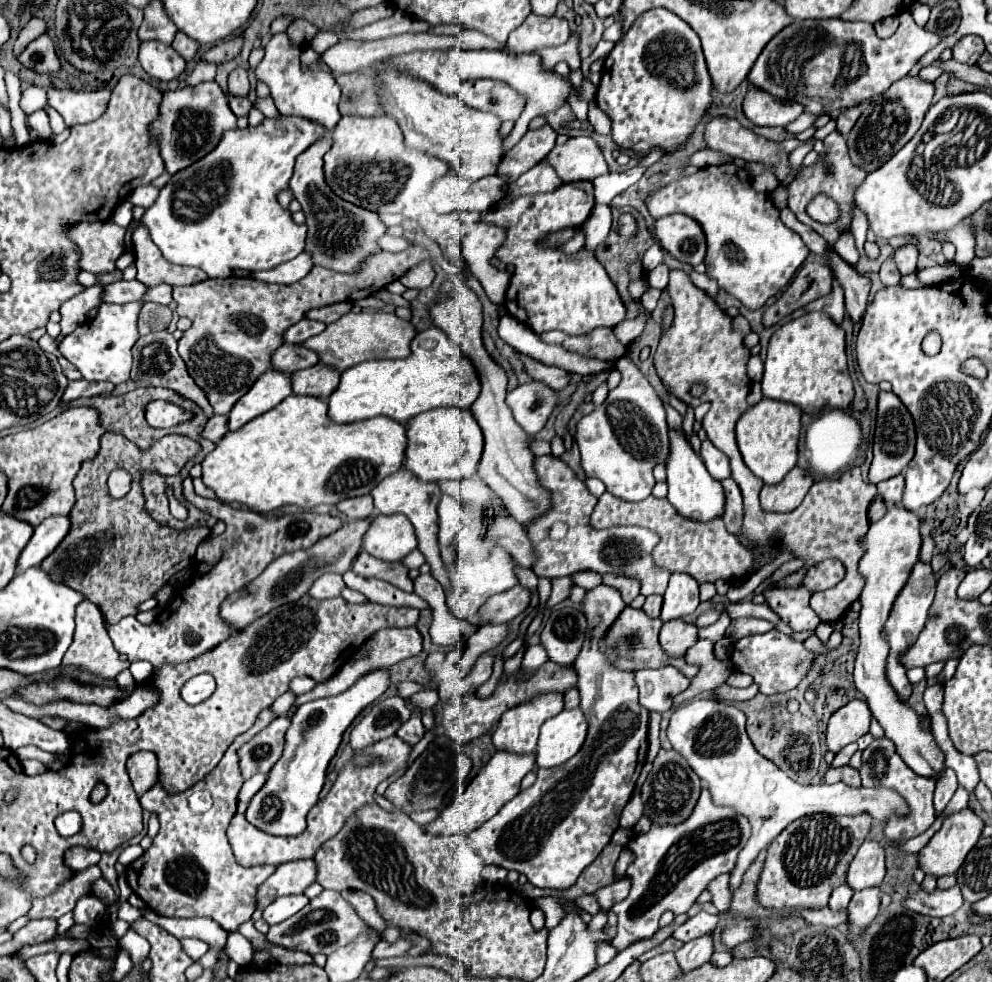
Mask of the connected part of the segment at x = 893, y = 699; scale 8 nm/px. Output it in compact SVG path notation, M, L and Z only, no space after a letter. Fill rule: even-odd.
M889 506L885 516L877 522L873 522L867 530L867 534L861 540L861 546L865 554L859 560L859 574L865 578L865 586L861 590L859 602L859 634L861 644L855 660L855 686L859 692L865 694L865 700L873 712L873 716L879 720L879 724L885 730L885 736L893 738L897 752L901 758L917 770L921 776L933 776L939 778L943 770L943 752L937 748L931 732L921 730L919 720L921 716L911 710L909 704L903 704L895 692L891 690L887 678L885 678L885 658L887 658L887 646L881 638L881 628L901 592L901 588L907 584L911 568L919 560L921 550L921 518L915 512L909 512L905 508Z

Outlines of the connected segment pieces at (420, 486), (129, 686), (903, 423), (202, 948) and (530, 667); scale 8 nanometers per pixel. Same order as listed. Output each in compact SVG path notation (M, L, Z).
M401 468L399 472L391 474L383 482L379 482L373 488L371 496L375 500L375 510L379 514L397 514L397 512L401 512L401 514L405 514L409 518L409 522L415 528L417 540L419 540L419 550L423 552L423 556L427 558L429 564L435 564L437 560L441 560L439 544L437 544L437 504L441 500L439 484L435 484L435 482L421 482L421 480L413 478L409 474L409 470Z
M123 670L115 680L117 680L119 690L121 690L121 692L125 692L125 694L131 694L131 690L135 688L135 680L133 680L133 676L131 676L131 672L129 672L129 670Z
M881 392L877 400L877 422L875 422L875 440L873 440L873 462L869 468L869 480L873 484L897 476L915 454L915 428L913 418L903 406L903 402L893 392Z
M183 938L181 944L183 944L185 952L187 952L193 960L199 960L203 954L207 954L207 952L211 950L209 944L205 944L203 940L197 940L197 938Z
M537 644L537 646L529 646L527 650L525 650L525 656L523 656L523 664L521 664L521 668L523 668L523 678L527 678L533 670L537 670L543 662L547 662L549 658L547 658L547 654L545 654L545 650L543 650L543 646L541 644Z

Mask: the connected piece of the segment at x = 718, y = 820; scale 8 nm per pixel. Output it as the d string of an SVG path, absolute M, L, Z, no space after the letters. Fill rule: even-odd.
M707 790L701 792L691 818L681 822L681 826L651 826L645 836L631 838L627 844L635 852L635 862L627 868L631 892L625 900L611 906L619 922L617 934L609 944L615 950L623 950L629 942L655 934L659 916L665 910L673 914L687 912L715 876L733 870L733 862L747 838L747 818L741 818L735 810L715 806Z

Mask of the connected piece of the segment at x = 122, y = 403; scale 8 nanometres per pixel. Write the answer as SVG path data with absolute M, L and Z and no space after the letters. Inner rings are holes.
M137 388L133 392L127 392L123 396L97 396L97 398L81 398L81 400L73 400L73 402L59 402L59 408L61 410L69 410L69 408L77 408L77 406L89 406L89 408L95 408L99 412L99 424L107 430L107 432L117 432L117 434L123 434L127 440L131 440L133 444L139 446L139 450L149 450L153 446L153 442L157 442L159 438L167 436L167 434L181 434L181 436L187 436L187 438L193 438L197 440L199 438L199 432L201 432L201 426L205 426L205 416L201 412L201 408L195 404L195 402L189 402L181 396L177 396L173 390L167 390L167 388ZM153 400L167 400L171 404L177 404L185 410L189 410L193 414L191 420L183 422L183 424L177 424L177 426L171 426L171 428L151 428L147 422L145 422L145 406Z

